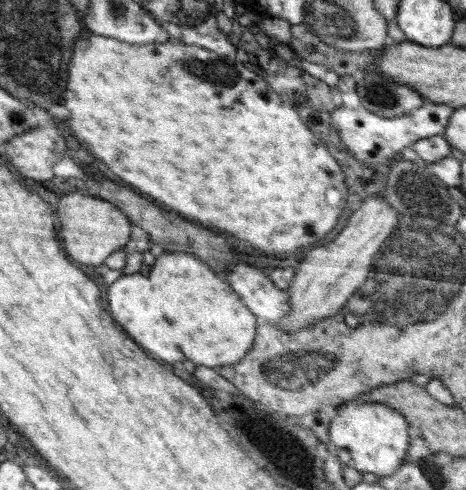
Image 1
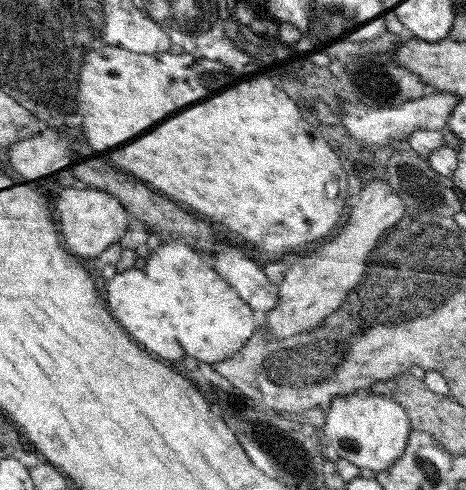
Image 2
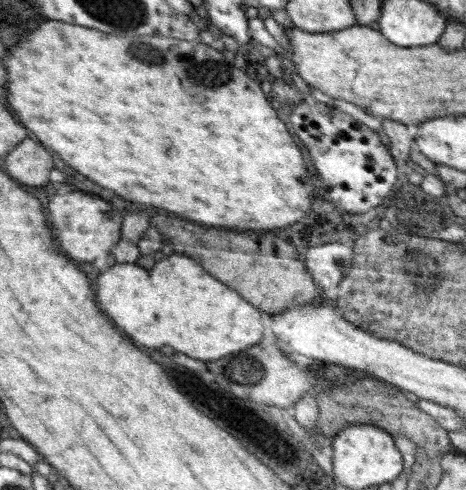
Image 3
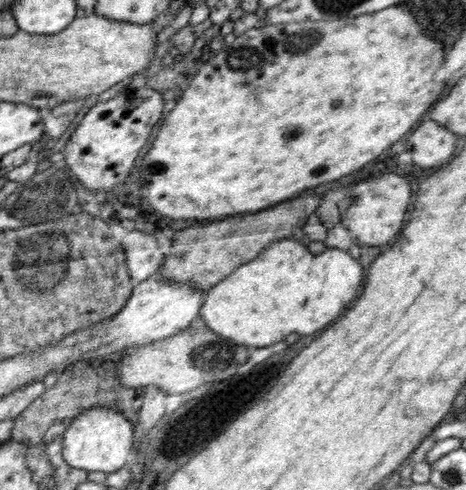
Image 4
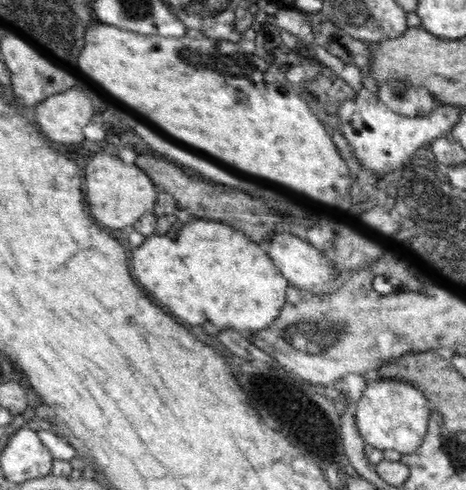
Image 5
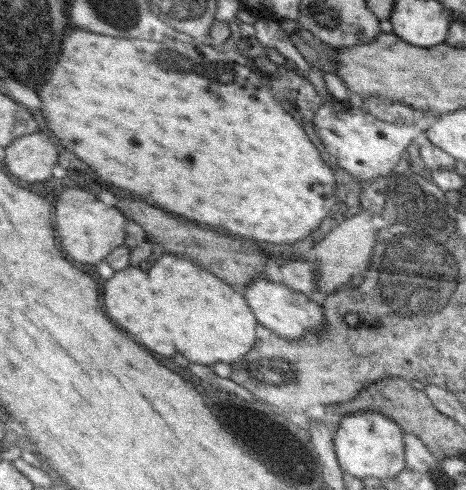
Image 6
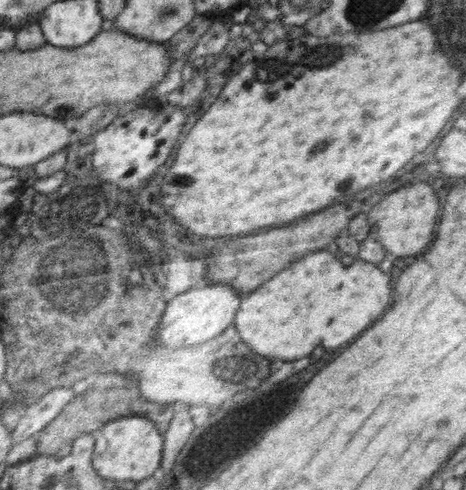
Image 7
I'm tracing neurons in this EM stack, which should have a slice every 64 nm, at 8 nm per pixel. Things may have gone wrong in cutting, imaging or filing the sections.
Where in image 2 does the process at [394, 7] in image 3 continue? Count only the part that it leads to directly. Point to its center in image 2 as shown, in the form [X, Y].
[427, 14]

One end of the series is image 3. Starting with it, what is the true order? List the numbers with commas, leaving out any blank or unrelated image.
3, 4, 7, 6, 5, 1, 2

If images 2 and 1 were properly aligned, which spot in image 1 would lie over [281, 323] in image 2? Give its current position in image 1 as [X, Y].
[284, 328]

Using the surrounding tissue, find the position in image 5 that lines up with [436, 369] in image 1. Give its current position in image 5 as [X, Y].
[463, 339]

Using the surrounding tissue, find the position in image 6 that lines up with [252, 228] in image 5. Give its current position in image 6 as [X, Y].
[221, 265]

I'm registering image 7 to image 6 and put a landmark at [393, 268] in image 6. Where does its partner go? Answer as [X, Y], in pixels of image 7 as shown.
[99, 268]

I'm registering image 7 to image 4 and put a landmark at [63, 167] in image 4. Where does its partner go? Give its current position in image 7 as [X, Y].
[92, 179]

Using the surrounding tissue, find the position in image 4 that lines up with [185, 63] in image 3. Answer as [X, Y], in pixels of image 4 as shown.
[274, 48]

